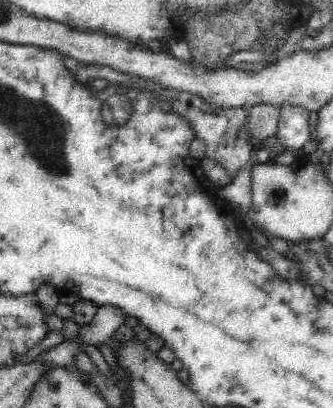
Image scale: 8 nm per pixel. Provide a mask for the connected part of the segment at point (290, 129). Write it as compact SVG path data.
M284 106L280 110L275 137L289 149L302 149L310 140L309 111L298 106Z

